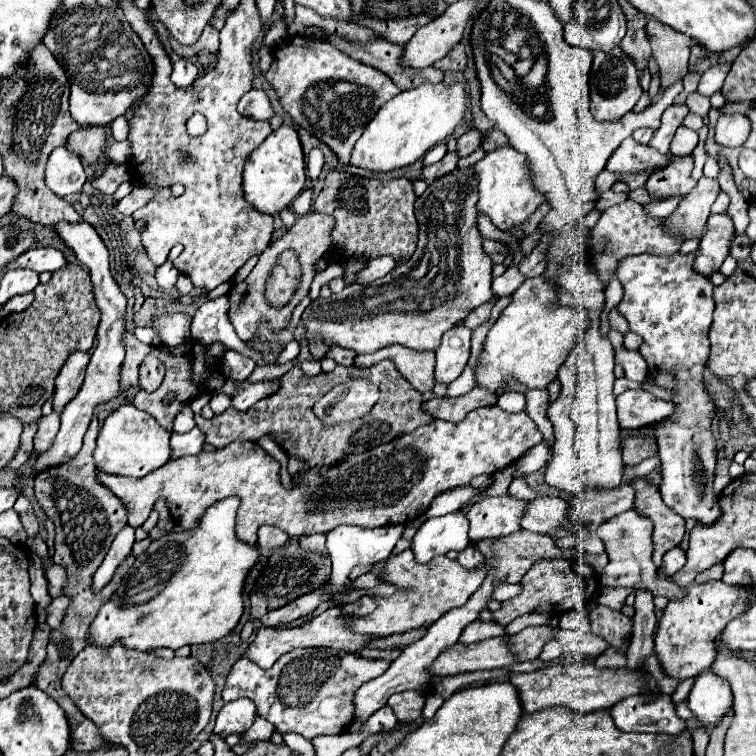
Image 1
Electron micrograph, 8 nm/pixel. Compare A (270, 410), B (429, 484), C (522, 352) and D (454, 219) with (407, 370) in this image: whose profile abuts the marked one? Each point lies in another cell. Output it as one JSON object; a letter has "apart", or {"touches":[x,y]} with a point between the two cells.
{"A":{"touches":[397,370]},"B":"apart","C":"apart","D":{"touches":[400,345]}}

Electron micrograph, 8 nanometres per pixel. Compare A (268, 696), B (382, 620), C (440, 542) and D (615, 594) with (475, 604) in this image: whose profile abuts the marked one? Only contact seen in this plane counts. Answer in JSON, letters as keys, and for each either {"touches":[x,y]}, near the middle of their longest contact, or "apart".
{"A":{"touches":[360,686]},"B":{"touches":[459,605]},"C":"apart","D":"apart"}

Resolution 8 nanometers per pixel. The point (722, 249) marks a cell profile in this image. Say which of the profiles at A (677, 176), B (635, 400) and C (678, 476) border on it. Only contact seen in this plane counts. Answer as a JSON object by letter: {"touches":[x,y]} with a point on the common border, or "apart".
{"A":"apart","B":"apart","C":{"touches":[694,268]}}

